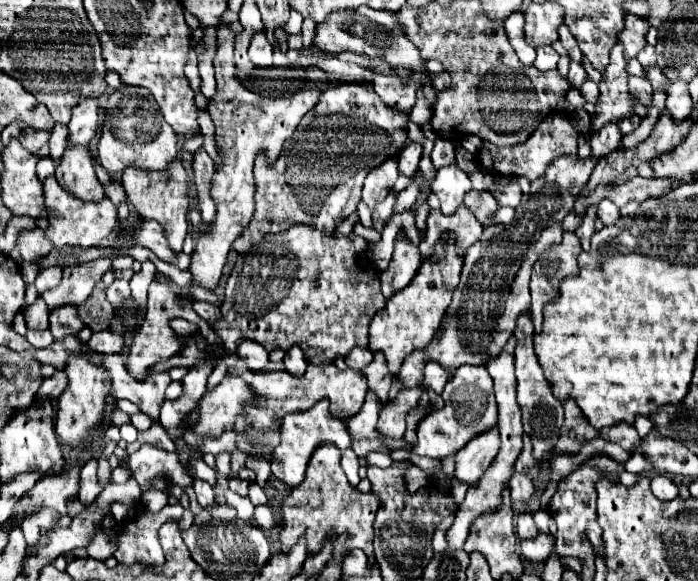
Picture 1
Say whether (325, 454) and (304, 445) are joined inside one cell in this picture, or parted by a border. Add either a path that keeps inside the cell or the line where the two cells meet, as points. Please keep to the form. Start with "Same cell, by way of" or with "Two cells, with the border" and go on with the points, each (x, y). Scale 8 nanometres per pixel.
Two cells, with the border (298, 486), (305, 477), (308, 463), (314, 451), (320, 445), (326, 443), (334, 444), (339, 449), (341, 453), (341, 466), (351, 485)

